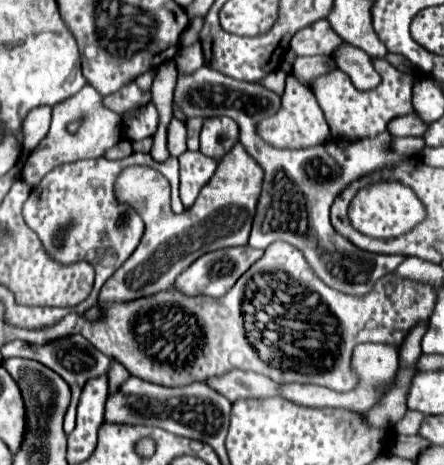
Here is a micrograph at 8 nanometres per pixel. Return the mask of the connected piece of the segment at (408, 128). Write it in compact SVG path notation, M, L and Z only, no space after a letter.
M408 114L408 116L400 116L400 118L390 120L386 130L392 136L424 136L426 124L416 114Z

